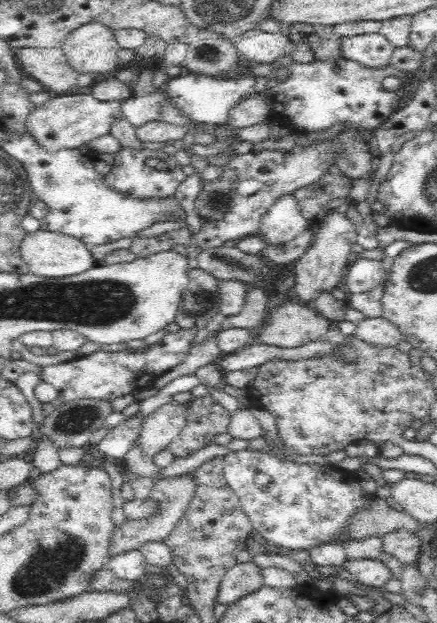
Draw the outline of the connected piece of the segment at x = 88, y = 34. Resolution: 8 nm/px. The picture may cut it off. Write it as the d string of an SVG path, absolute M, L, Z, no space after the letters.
M92 22L75 29L67 37L61 49L67 58L68 65L78 75L88 73L91 77L96 78L97 75L103 75L104 73L109 73L109 71L117 70L121 64L119 52L122 48L117 44L112 31L98 22Z

